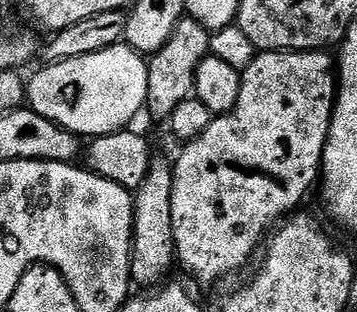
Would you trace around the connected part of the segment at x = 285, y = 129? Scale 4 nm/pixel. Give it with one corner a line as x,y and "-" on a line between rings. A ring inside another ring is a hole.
305,51
303,53
261,52
253,57
252,62
240,74
238,103
234,103
234,107
229,113
213,116
210,127
206,127
206,131
202,131
202,135
198,135
193,141
187,142
181,148
184,150
181,151
180,158
174,161
172,171
174,243
176,244
176,260
179,268
184,268
194,280
208,285
211,281
216,281
219,277
224,277
227,273
232,273
235,269
242,268
251,259
252,252
256,248
258,248
257,250
261,248
269,230
281,219
287,218
293,211
299,210
296,208
299,207
300,200
311,189
313,192
314,186
320,180
320,164
324,158
324,148
326,147
326,139
328,138
330,123
332,122
332,107
336,103
336,91
338,88
338,65
334,60
333,54
332,57
330,54
331,52
328,51

